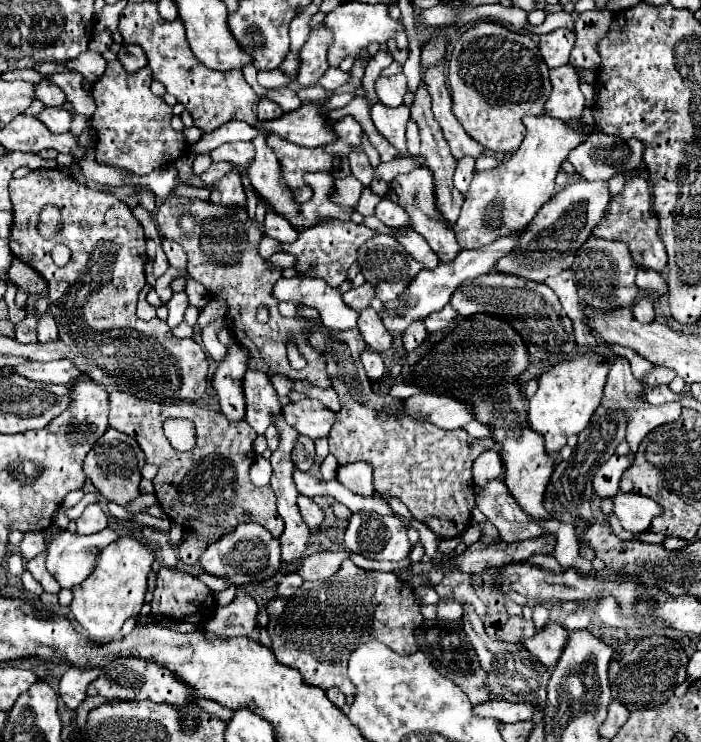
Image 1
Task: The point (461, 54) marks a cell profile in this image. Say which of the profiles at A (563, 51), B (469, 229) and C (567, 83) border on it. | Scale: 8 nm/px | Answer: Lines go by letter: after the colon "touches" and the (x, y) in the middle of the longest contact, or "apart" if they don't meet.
A: touches (541, 55)
B: touches (525, 128)
C: touches (549, 91)

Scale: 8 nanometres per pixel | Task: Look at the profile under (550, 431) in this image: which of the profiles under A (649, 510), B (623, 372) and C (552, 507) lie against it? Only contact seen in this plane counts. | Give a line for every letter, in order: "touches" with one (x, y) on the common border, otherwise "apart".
A: apart
B: touches (604, 383)
C: touches (590, 420)

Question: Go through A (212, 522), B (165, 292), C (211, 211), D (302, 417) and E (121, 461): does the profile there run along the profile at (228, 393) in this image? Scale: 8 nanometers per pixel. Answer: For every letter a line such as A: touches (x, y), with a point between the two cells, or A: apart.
A: touches (229, 419)
B: apart
C: touches (248, 353)
D: apart
E: apart

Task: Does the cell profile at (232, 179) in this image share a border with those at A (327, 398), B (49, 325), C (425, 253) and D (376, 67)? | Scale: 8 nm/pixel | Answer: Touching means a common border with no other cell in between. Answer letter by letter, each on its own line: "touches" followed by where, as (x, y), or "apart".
A: apart
B: apart
C: apart
D: apart

